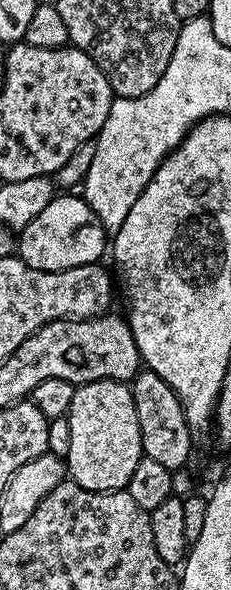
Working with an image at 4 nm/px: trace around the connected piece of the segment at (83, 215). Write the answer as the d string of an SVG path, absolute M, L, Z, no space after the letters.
M56 194L45 206L41 217L43 224L43 260L41 266L47 272L73 270L73 266L89 266L100 263L109 248L109 234L101 226L101 218L93 214L87 201L79 194Z

